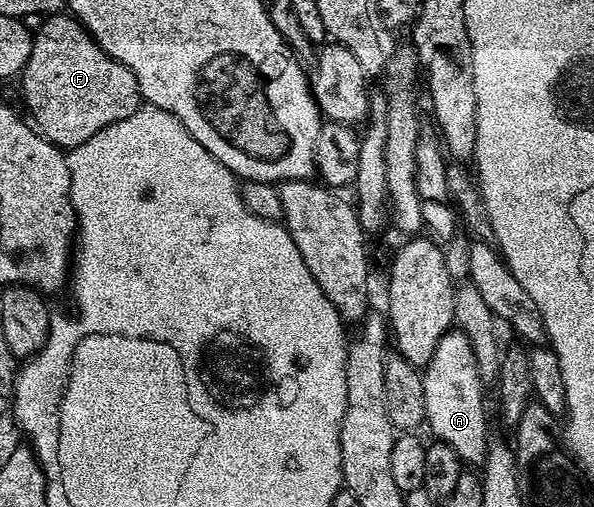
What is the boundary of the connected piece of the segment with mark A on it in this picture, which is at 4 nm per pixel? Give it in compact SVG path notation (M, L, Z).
M457 327L450 328L443 339L439 339L431 359L423 367L421 379L424 420L434 433L432 436L447 443L447 447L451 447L466 466L480 466L485 460L491 434L485 423L486 386L480 377L475 352L472 351L471 340L467 335Z

